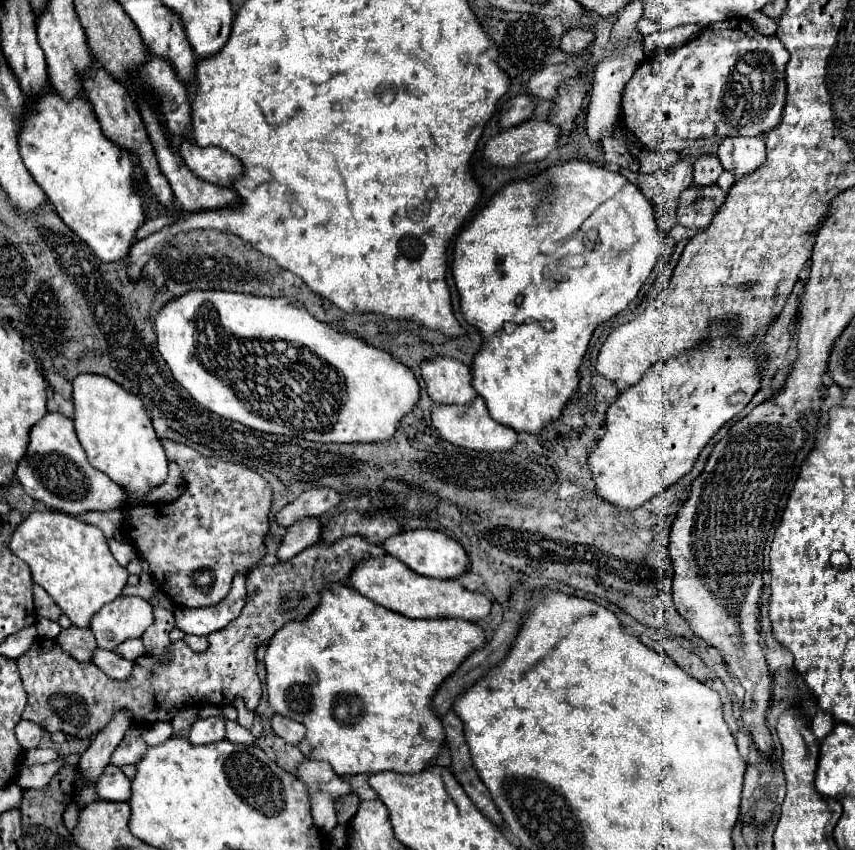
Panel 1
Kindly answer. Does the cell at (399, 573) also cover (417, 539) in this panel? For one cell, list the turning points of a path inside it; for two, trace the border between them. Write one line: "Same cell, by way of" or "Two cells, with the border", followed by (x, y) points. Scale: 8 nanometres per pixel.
Two cells, with the border (386, 554), (398, 558), (405, 566), (408, 566), (413, 572), (421, 576), (441, 580), (459, 579)

